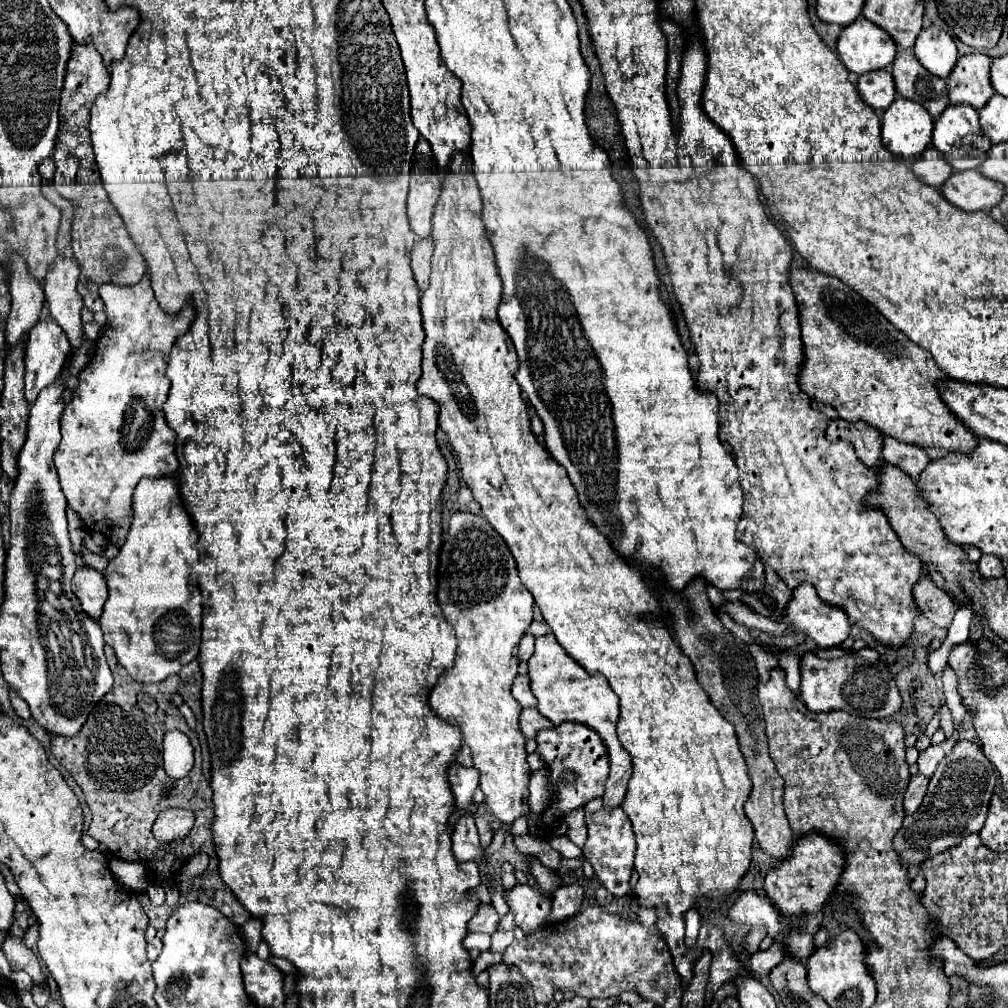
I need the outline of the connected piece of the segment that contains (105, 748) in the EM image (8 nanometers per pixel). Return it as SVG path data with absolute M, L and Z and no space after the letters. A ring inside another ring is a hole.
M105 646L107 664L113 670L115 684L109 694L103 696L103 700L97 704L97 708L87 718L83 730L73 738L53 736L51 738L51 752L61 762L61 766L73 776L77 786L83 790L83 796L87 800L87 806L93 812L93 822L87 830L91 838L101 842L113 856L135 862L145 860L147 864L147 880L151 884L175 884L177 874L183 870L187 860L193 856L193 852L205 852L209 856L209 866L205 870L205 904L217 908L223 916L227 916L235 926L243 926L251 916L249 912L239 904L239 900L231 894L231 890L223 884L219 870L217 870L217 856L213 850L211 840L211 820L213 820L213 806L211 806L211 786L201 774L201 754L199 754L199 740L195 732L187 726L185 718L179 714L177 706L173 706L169 700L177 692L179 676L169 676L165 682L161 682L161 692L157 692L157 712L153 716L147 716L137 706L137 692L149 690L149 686L143 686L135 682L125 668L117 662L113 650ZM167 730L181 730L189 736L193 748L195 748L195 766L191 772L181 780L171 780L163 770L163 734ZM171 786L173 798L163 798L163 788ZM169 808L189 808L195 812L195 826L191 834L177 842L175 846L161 848L157 840L151 834L153 820L159 812Z

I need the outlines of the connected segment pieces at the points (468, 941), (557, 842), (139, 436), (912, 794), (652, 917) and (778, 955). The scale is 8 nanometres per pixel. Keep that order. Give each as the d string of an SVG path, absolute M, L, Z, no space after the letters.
M467 934L463 946L465 946L467 950L477 948L477 950L485 952L485 950L489 950L489 946L491 946L491 936L485 936L485 934Z
M551 835L548 839L550 846L560 852L564 859L582 856L582 849L573 844L566 835Z
M149 276L135 286L115 286L103 284L99 288L99 296L105 304L107 321L103 328L103 336L96 342L95 354L91 362L79 372L77 388L73 390L71 402L65 406L61 414L61 444L53 456L63 494L67 504L79 514L85 528L89 532L103 534L109 544L121 548L125 536L129 532L133 520L131 496L137 482L143 476L173 476L179 468L175 456L175 432L167 426L163 416L163 402L169 396L171 382L165 376L169 352L173 348L173 340L181 336L181 332L189 330L189 324L195 316L193 306L187 304L183 312L171 316L161 312Z
M915 774L911 776L911 782L909 782L909 788L905 792L905 812L907 814L913 814L919 810L923 798L925 798L925 792L927 792L927 784L929 784L929 778L925 774Z
M639 908L639 920L641 920L641 924L645 924L645 928L651 928L653 932L657 932L657 928L655 928L657 914L653 912L653 908Z
M775 942L769 950L759 950L759 952L755 952L755 954L749 958L749 962L751 962L749 972L755 974L757 978L763 978L765 974L769 974L769 970L773 970L773 968L783 960L783 952L781 952L781 950L783 950L781 944Z

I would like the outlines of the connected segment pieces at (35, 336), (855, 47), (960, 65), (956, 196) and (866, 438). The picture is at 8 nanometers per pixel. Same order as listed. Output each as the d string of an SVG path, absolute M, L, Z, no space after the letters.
M55 320L37 322L25 344L25 398L33 404L39 392L53 384L65 368L71 344Z
M863 16L845 26L837 38L837 54L845 68L855 74L889 68L895 52L891 36Z
M975 52L975 54L961 56L961 60L957 60L953 72L945 80L949 102L969 104L975 110L983 108L983 104L993 96L989 66L991 66L991 60L987 54Z
M965 170L965 172L953 172L951 178L941 186L941 194L953 206L965 212L977 212L977 210L989 212L993 206L1001 202L1005 190L1003 184L985 178L979 170Z
M833 420L827 428L829 440L849 440L855 446L855 452L863 464L873 468L879 474L881 468L881 448L883 448L883 434L871 428L865 422L845 422Z

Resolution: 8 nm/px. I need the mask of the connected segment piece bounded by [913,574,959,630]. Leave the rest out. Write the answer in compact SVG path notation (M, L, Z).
M921 574L921 578L913 586L913 598L919 612L925 618L929 618L937 628L943 628L943 630L949 628L959 608L947 592L943 592L939 586L933 584L929 574Z

